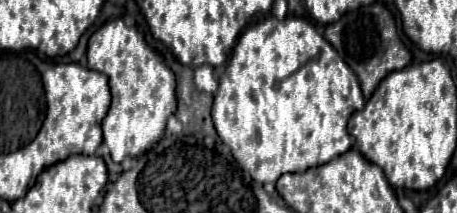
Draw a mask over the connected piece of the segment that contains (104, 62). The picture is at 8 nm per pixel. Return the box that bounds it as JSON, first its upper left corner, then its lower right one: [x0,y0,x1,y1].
[87,18,177,162]

